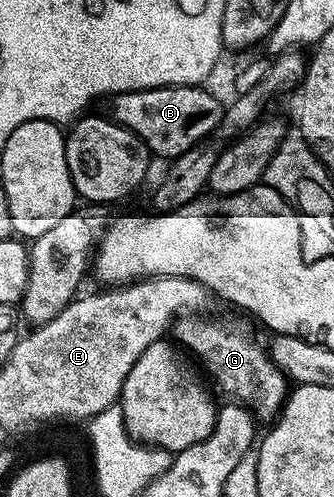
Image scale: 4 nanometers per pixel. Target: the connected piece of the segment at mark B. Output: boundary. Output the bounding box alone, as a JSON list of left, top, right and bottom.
[110,84,224,162]

